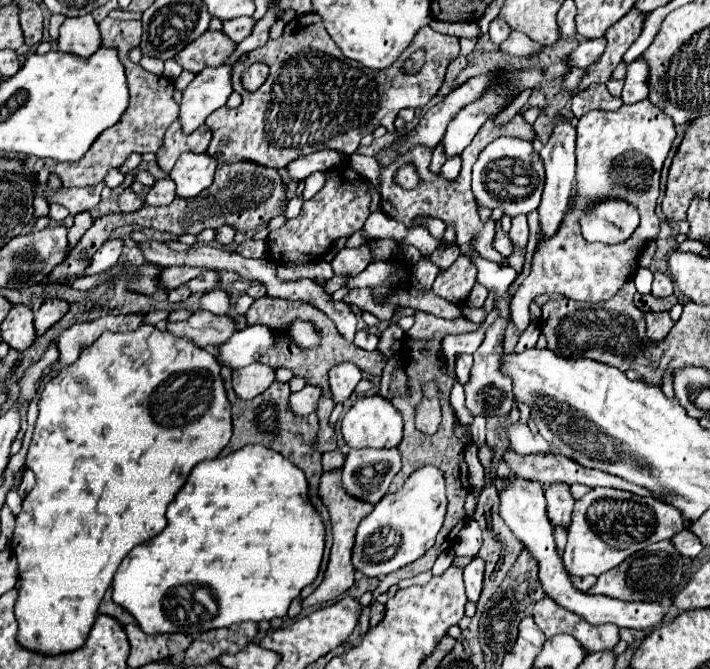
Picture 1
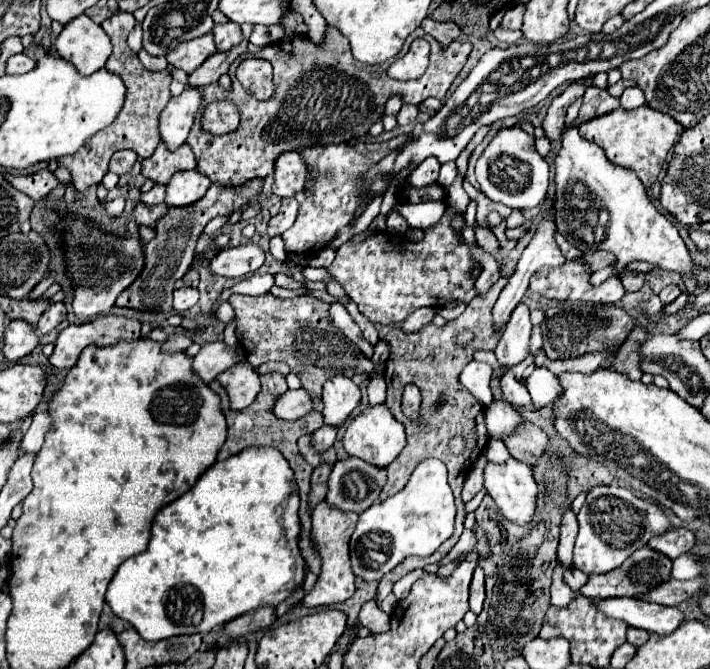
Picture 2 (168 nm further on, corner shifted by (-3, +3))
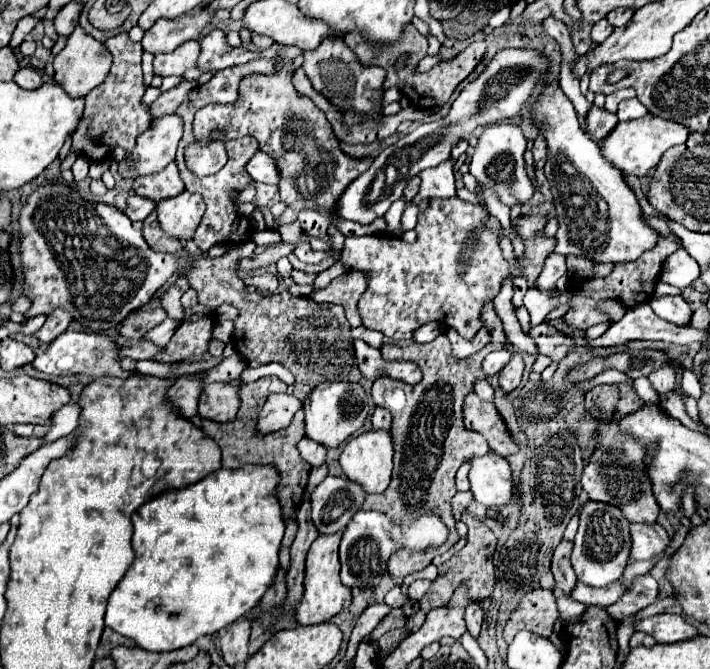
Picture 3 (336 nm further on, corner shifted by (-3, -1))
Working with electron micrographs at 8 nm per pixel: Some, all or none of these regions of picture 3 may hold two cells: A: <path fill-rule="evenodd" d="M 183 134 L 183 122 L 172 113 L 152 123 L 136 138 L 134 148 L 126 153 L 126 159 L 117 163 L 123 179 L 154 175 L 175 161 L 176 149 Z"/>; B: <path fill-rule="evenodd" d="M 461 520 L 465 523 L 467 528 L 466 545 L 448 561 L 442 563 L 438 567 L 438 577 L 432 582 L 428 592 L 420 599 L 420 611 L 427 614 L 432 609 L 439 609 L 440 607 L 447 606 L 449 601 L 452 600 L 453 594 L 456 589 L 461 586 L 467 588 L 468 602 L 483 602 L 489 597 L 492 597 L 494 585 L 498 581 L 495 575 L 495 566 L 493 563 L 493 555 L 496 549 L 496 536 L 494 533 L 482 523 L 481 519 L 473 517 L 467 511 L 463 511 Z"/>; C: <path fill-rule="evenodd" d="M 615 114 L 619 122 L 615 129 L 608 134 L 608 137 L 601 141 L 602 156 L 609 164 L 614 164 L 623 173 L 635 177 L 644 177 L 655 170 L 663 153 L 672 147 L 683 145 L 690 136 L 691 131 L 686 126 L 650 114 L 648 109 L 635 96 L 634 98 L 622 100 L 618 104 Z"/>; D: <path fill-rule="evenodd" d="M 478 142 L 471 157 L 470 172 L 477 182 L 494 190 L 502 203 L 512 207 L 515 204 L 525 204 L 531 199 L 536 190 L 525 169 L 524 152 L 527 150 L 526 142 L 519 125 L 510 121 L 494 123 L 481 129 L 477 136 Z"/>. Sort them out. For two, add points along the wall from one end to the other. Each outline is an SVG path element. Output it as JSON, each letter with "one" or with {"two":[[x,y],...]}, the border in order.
{"A":"one","B":"one","C":{"two":[[648,112],[639,118],[619,122]]},"D":"one"}

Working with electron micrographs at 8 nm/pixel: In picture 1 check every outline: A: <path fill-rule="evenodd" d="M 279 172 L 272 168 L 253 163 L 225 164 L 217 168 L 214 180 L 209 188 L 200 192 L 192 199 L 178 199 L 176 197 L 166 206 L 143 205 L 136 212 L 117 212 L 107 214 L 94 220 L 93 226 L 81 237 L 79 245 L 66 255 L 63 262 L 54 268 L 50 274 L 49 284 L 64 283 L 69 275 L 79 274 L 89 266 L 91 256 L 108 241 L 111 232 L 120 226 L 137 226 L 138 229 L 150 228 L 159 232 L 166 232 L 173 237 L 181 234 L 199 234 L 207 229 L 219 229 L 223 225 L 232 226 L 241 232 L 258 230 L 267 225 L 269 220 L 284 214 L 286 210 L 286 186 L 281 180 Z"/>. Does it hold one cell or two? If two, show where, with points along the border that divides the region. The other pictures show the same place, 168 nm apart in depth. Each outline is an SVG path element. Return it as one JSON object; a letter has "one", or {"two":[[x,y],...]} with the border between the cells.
{"A":"one"}

